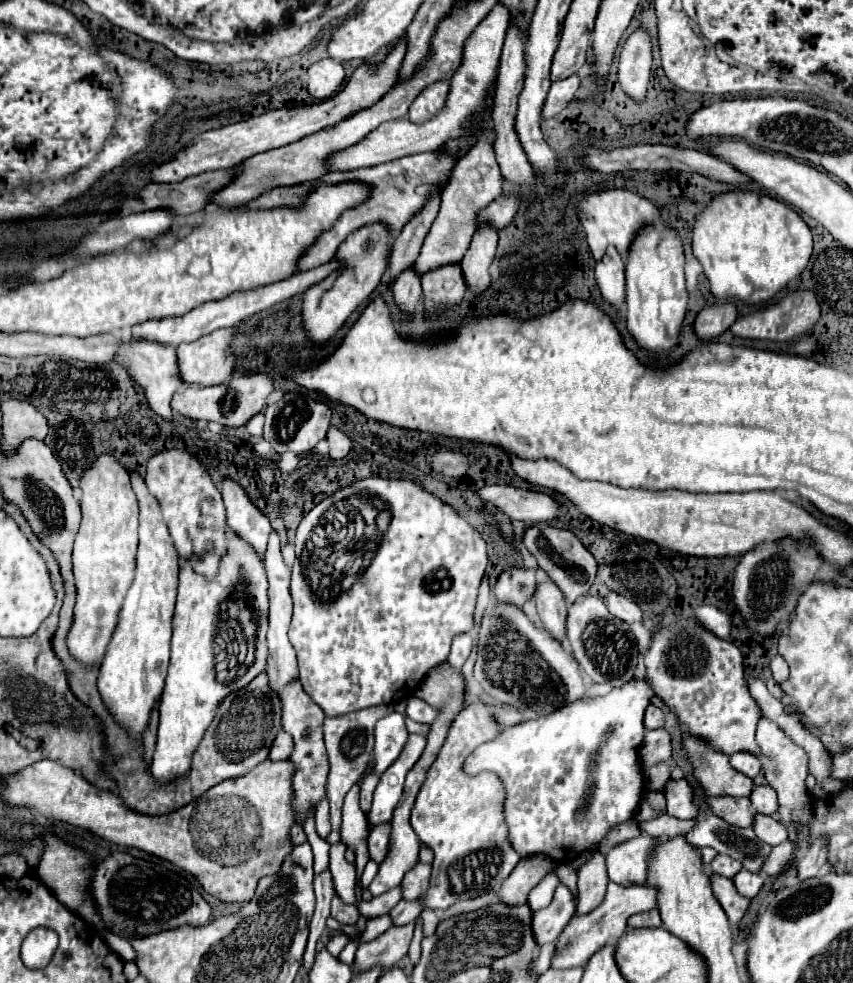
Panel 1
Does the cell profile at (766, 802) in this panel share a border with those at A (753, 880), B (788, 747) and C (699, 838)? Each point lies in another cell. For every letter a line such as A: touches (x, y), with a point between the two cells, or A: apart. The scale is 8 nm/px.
A: apart
B: touches (776, 793)
C: apart

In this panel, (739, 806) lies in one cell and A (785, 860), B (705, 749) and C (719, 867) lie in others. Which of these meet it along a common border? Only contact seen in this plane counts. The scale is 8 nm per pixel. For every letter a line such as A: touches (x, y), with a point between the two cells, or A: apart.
A: apart
B: touches (727, 795)
C: apart

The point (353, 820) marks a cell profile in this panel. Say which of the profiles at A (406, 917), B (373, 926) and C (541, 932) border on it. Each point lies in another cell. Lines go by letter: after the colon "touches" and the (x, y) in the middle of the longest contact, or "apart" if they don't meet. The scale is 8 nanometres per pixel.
A: apart
B: apart
C: apart

